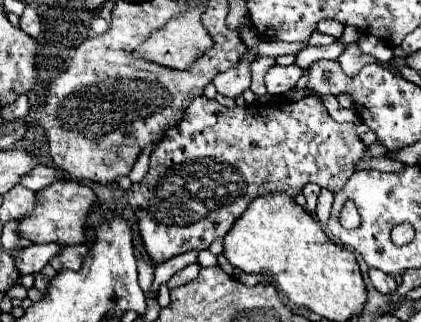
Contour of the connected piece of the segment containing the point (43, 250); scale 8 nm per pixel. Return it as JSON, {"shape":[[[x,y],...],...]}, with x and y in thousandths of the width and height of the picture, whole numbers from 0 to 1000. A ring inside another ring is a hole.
{"shape":[[[81,758],[71,770],[57,770],[52,789],[38,795],[38,826],[48,851],[86,851],[95,845],[128,795],[138,795],[147,776],[143,758]]]}

